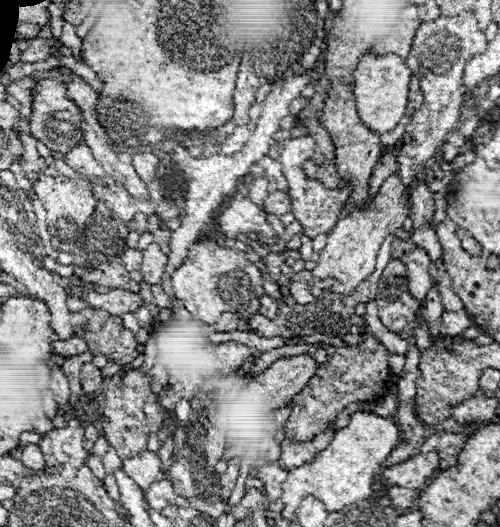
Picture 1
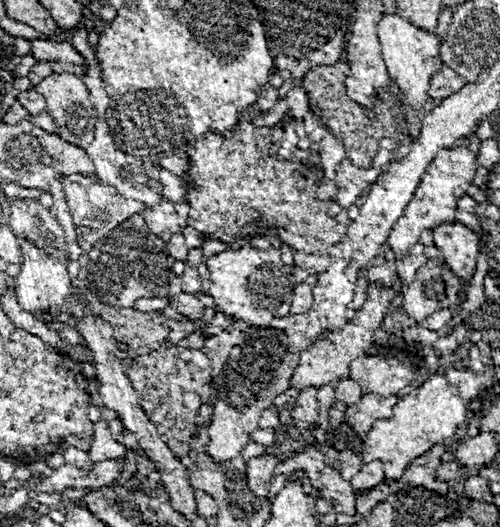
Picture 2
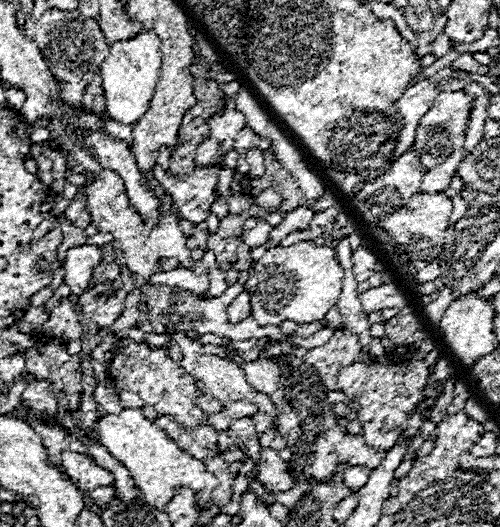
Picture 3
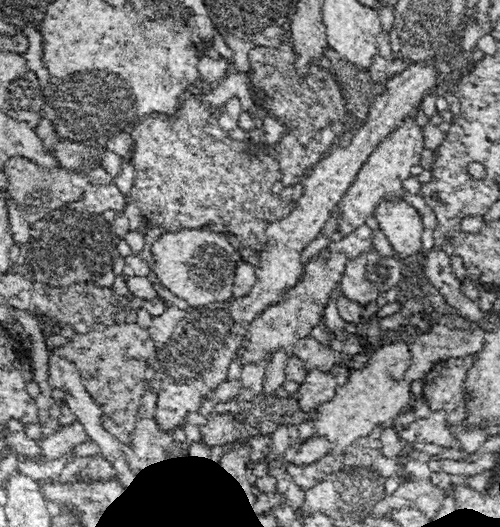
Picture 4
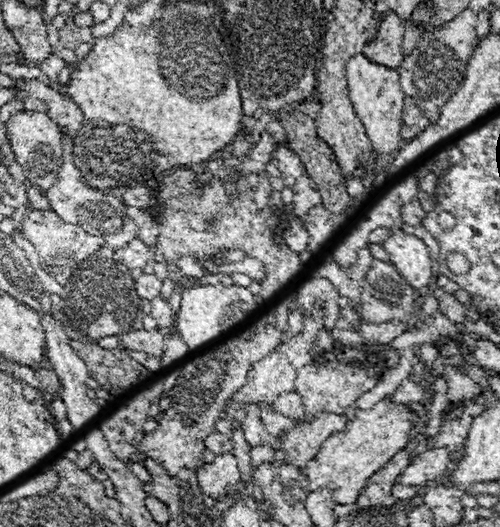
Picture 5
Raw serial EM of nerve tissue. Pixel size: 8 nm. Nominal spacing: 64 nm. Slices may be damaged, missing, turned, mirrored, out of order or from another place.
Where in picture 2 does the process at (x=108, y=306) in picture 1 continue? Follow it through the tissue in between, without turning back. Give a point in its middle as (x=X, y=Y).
(x=190, y=308)

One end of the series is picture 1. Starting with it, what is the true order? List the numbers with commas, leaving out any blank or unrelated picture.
1, 3, 5, 2, 4

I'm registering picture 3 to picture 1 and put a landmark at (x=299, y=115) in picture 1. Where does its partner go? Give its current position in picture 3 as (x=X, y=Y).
(x=217, y=96)

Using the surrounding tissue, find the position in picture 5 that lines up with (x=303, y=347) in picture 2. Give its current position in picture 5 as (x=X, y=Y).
(x=250, y=357)

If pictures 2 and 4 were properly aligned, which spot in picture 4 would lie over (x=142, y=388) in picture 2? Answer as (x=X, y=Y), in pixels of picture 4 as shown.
(x=84, y=368)

